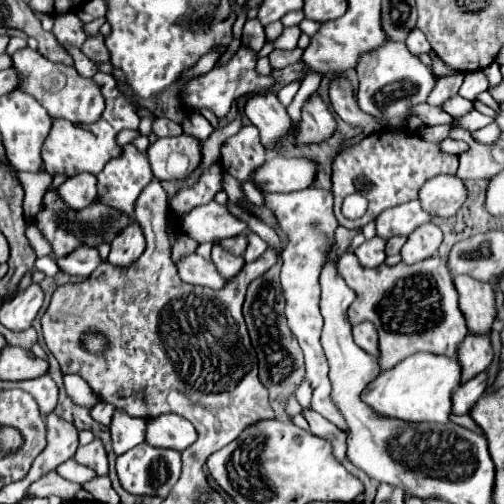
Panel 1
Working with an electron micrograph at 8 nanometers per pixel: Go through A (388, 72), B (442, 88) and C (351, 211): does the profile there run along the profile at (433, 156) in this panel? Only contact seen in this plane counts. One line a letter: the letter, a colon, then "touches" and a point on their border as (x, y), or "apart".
A: touches (394, 131)
B: apart
C: touches (365, 211)

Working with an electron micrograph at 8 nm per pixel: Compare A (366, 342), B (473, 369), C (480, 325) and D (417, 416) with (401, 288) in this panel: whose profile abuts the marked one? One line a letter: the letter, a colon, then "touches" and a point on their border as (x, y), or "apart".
A: touches (377, 333)
B: touches (460, 344)
C: touches (459, 305)
D: touches (418, 352)

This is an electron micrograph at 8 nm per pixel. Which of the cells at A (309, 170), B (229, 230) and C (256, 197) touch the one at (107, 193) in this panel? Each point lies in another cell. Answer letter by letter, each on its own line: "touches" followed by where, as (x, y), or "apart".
A: apart
B: apart
C: apart

